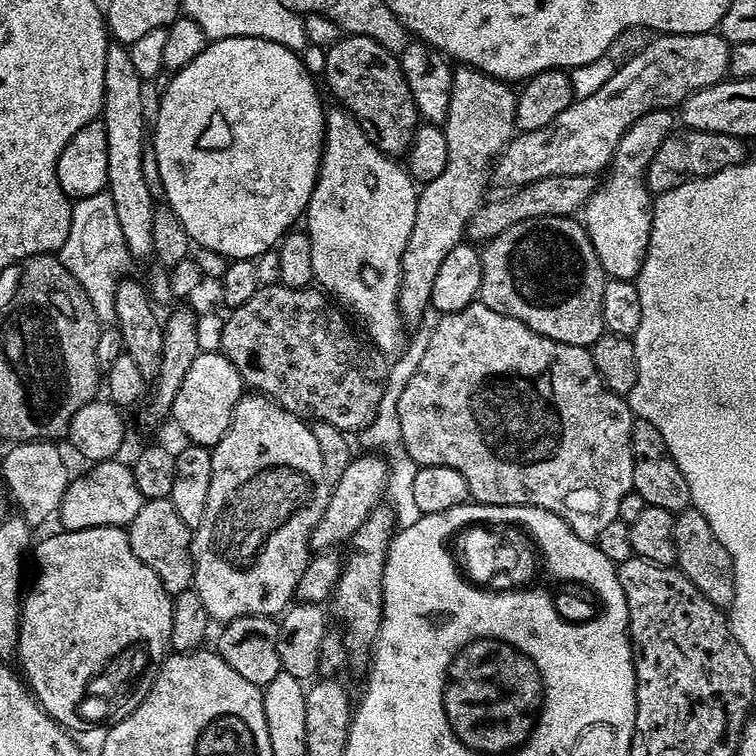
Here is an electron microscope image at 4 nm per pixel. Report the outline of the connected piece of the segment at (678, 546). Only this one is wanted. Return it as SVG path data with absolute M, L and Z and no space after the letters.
M687 507L682 512L675 513L672 521L672 543L674 545L674 560L681 572L710 602L714 602L721 610L727 609L734 598L734 574L732 559L722 546L720 537L710 530L710 522L702 518L702 514L694 507Z

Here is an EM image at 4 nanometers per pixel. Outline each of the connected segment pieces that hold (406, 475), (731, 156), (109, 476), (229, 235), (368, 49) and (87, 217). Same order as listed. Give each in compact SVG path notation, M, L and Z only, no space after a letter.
M419 329L420 331L410 342L409 346L403 349L389 365L388 378L384 386L384 392L381 402L379 402L376 416L372 419L367 427L360 430L358 439L361 444L366 447L363 449L373 450L388 455L388 486L387 493L392 498L392 509L394 520L399 529L409 528L418 522L418 518L423 515L414 499L414 479L419 468L412 459L404 451L401 442L402 430L399 425L398 417L398 401L402 398L402 391L411 378L421 368L423 355L426 354L426 347L429 345L429 331L427 329Z
M693 128L673 130L664 139L662 146L658 146L658 154L654 154L650 162L646 177L648 190L653 194L672 192L678 186L691 180L701 180L718 174L729 168L731 164L743 164L746 160L744 144L745 141L741 137L718 134L710 130L694 130Z
M120 458L93 463L80 477L69 479L68 488L62 494L58 509L59 527L65 532L77 532L87 528L124 528L142 510L144 496L134 482L134 474Z
M228 37L225 40L213 40L190 66L175 73L169 88L159 97L160 113L156 116L156 137L151 137L150 144L156 149L158 171L162 186L165 187L167 206L186 228L191 243L205 252L216 251L220 255L235 260L252 260L271 252L284 239L293 227L296 219L303 217L308 210L308 203L314 194L316 179L320 173L320 156L324 152L324 104L320 101L320 92L316 89L313 73L304 67L303 59L295 51L272 40L260 37Z
M341 35L338 43L326 51L326 66L322 79L328 88L348 108L351 119L366 134L366 138L379 152L400 158L412 147L416 129L422 117L406 86L404 71L393 53L387 52L376 40L365 36Z
M109 191L99 192L72 204L70 234L66 234L66 242L58 256L78 286L86 290L101 325L111 325L116 318L116 288L125 275L124 267L130 264L130 257L114 208L114 198Z

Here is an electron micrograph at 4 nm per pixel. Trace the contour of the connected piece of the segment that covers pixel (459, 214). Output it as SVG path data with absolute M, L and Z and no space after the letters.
M460 66L452 74L452 93L448 117L444 119L444 137L448 143L446 150L446 170L438 174L430 183L419 189L416 197L416 213L414 214L414 230L410 230L410 238L406 242L406 250L402 254L400 263L400 289L396 295L396 307L400 310L401 321L405 325L419 325L423 318L423 311L429 306L434 290L434 278L442 267L446 254L454 250L465 237L468 221L473 214L485 203L484 183L490 180L490 169L499 156L504 145L512 139L517 131L516 126L516 97L515 91L511 92L509 85L502 80L495 80L476 68Z

